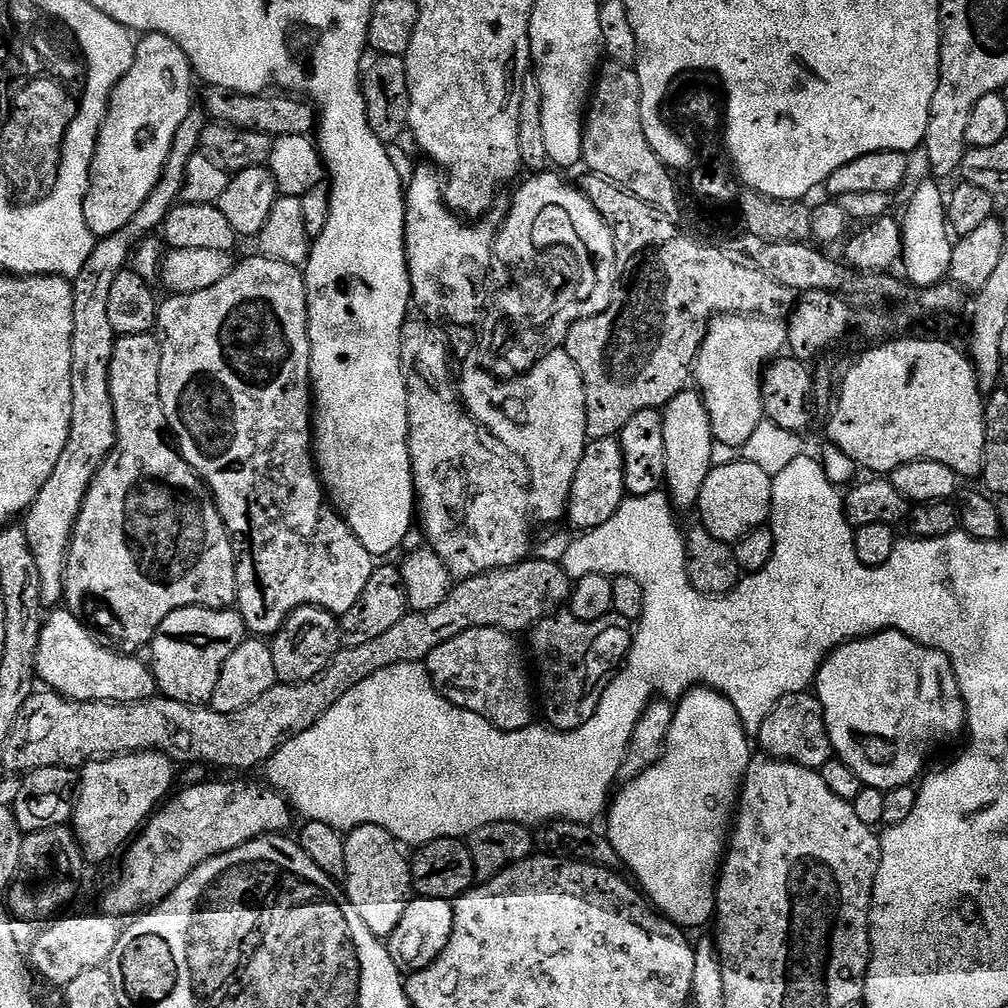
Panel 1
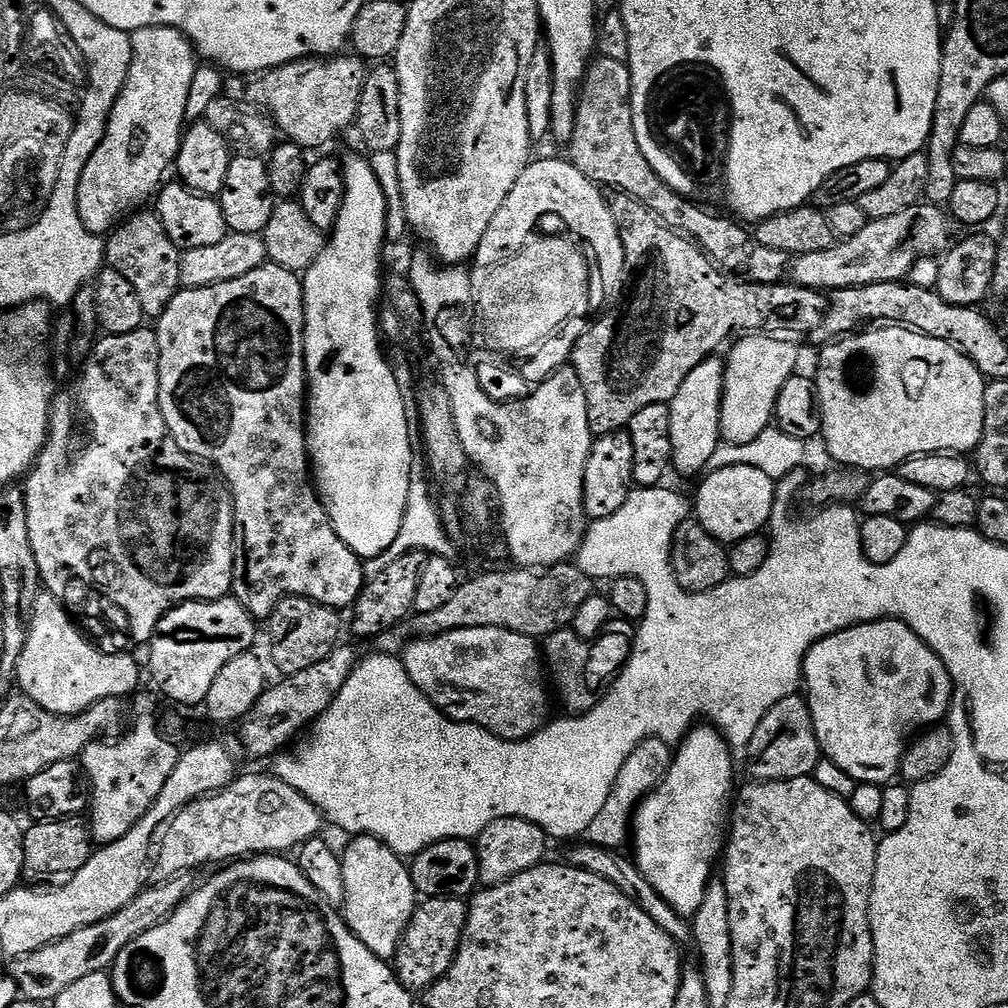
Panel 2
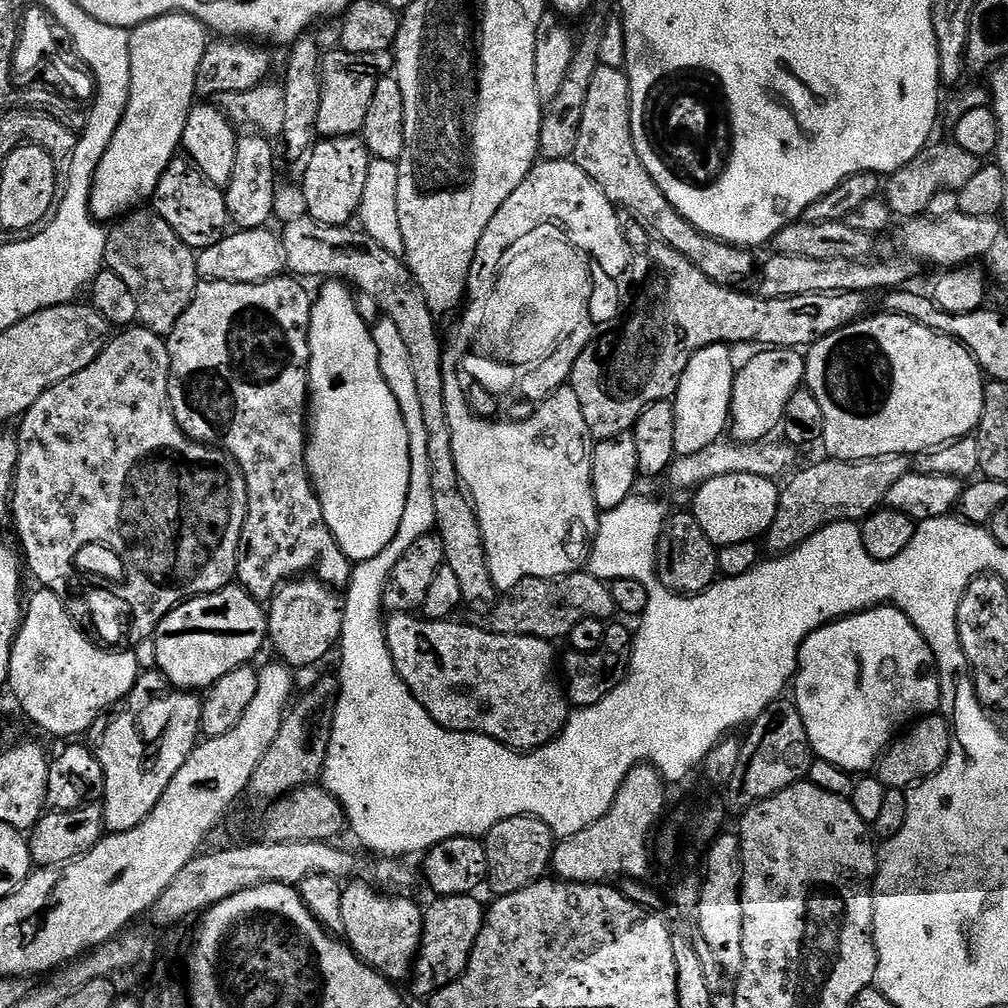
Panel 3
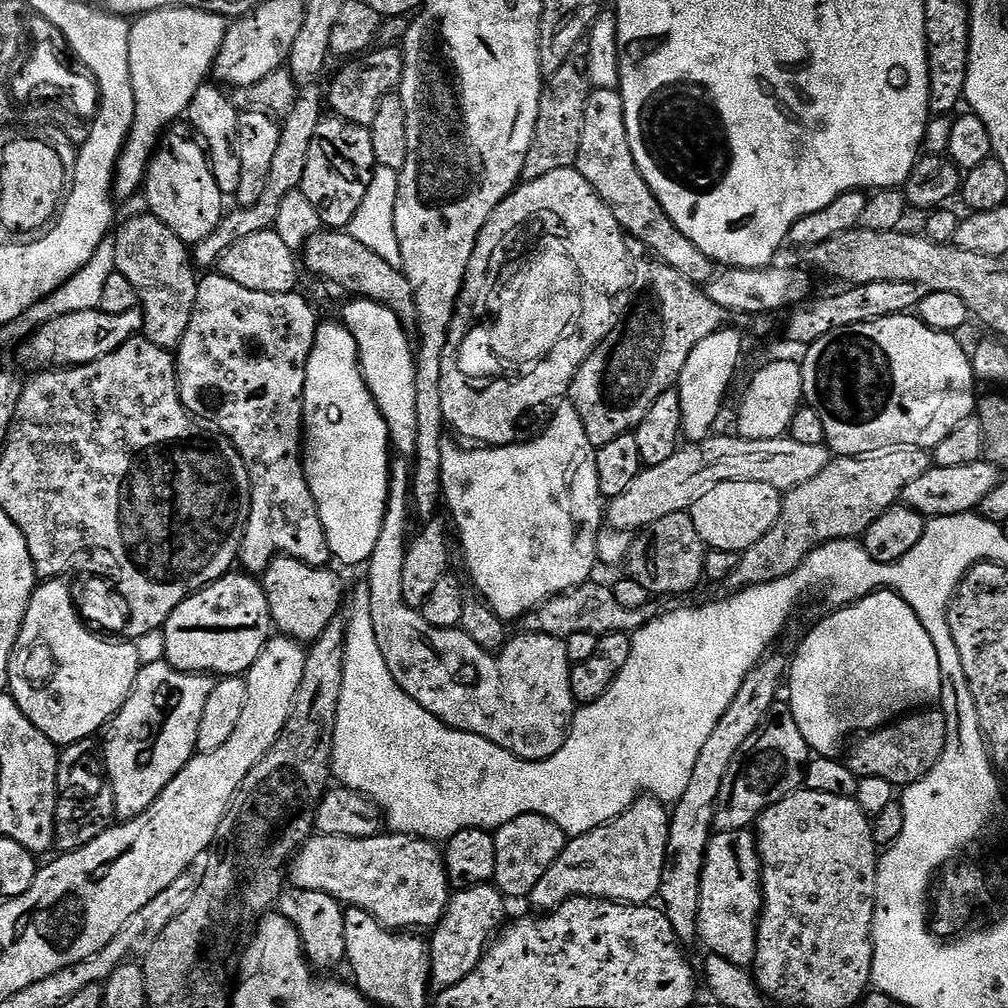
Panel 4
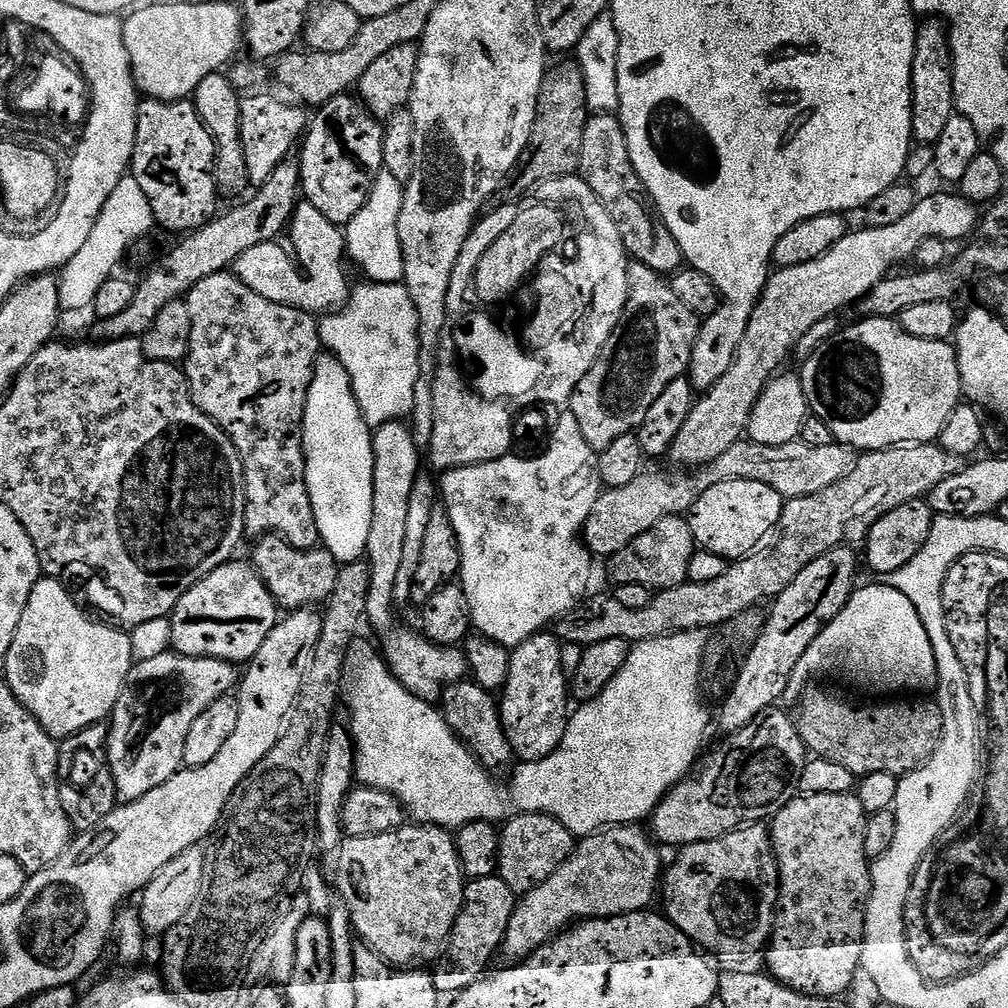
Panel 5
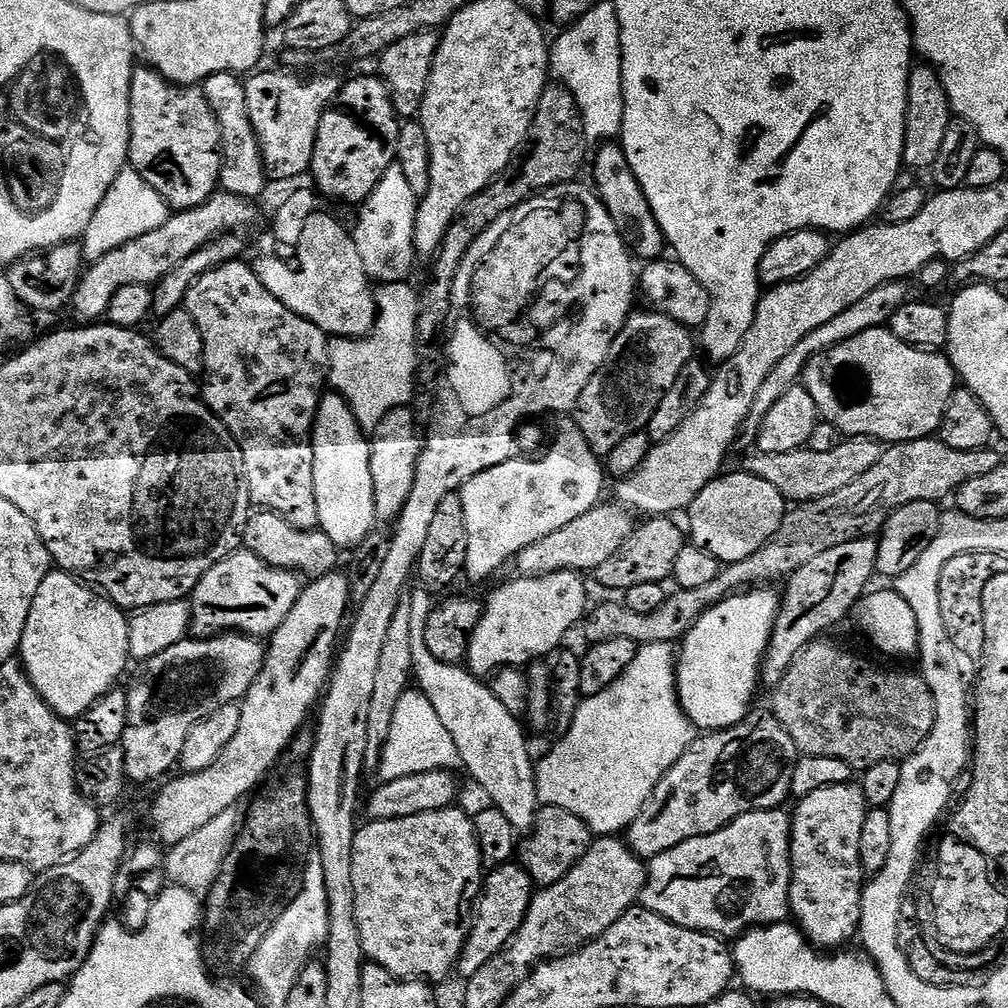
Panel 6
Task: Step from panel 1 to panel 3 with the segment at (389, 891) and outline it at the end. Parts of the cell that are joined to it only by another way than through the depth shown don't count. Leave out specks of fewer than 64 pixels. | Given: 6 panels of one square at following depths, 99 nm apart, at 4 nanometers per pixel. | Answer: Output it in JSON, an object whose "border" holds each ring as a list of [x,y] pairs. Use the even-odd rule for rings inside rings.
{"border":[[[371,883],[368,884],[352,884],[347,885],[344,888],[342,894],[342,926],[344,931],[342,933],[343,939],[346,941],[349,948],[356,953],[356,957],[359,960],[363,960],[364,963],[368,964],[376,972],[381,972],[384,977],[393,982],[401,982],[400,980],[407,981],[411,977],[414,971],[414,965],[416,962],[416,956],[420,953],[420,943],[422,942],[422,934],[424,933],[424,913],[423,907],[419,908],[412,900],[407,900],[407,895],[404,894],[389,894],[387,891],[381,890],[379,887],[373,886]]]}

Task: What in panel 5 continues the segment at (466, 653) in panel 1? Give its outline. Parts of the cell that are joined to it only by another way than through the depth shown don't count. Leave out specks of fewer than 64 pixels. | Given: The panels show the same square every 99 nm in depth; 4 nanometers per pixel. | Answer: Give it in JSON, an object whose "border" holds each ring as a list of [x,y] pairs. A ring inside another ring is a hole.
{"border":[[[391,420],[373,431],[374,446],[374,522],[370,528],[366,563],[370,570],[370,598],[366,602],[366,620],[380,635],[384,661],[411,692],[429,702],[436,702],[446,690],[459,684],[469,675],[468,658],[456,646],[436,644],[423,631],[407,628],[396,617],[398,601],[396,583],[398,568],[402,566],[402,546],[406,543],[406,518],[410,507],[410,494],[414,482],[422,475],[422,450],[414,440],[411,427],[404,420]],[[551,631],[537,632],[511,649],[512,673],[502,689],[502,717],[513,749],[521,761],[541,760],[562,742],[570,719],[570,676],[562,662],[562,644]]]}

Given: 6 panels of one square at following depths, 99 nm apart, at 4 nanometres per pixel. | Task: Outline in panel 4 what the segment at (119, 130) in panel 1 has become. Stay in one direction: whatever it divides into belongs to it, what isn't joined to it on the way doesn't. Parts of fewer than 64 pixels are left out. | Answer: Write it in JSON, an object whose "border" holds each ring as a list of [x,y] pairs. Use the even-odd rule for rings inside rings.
{"border":[[[159,8],[156,12],[145,12],[131,21],[128,29],[128,57],[130,74],[134,90],[134,122],[128,135],[128,141],[120,151],[116,163],[116,174],[112,178],[112,187],[117,201],[127,202],[143,189],[144,176],[148,173],[148,164],[156,153],[165,132],[171,129],[187,113],[194,94],[209,79],[212,64],[218,50],[224,44],[224,35],[228,32],[225,17],[213,12],[203,12],[200,8]]]}

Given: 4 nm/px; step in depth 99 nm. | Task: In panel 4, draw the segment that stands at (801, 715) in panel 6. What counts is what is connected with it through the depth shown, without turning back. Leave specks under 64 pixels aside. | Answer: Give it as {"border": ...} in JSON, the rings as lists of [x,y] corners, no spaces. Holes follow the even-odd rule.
{"border":[[[921,710],[907,716],[901,716],[899,720],[893,720],[891,724],[861,735],[855,741],[852,753],[846,757],[848,769],[856,777],[886,778],[893,786],[907,786],[918,782],[934,766],[938,766],[938,758],[942,758],[946,746],[946,718],[940,710]]]}

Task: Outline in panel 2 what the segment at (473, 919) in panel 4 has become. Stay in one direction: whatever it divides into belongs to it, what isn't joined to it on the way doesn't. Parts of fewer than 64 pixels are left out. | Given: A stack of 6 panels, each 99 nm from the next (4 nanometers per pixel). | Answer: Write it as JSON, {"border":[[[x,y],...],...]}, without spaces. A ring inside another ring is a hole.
{"border":[[[428,898],[417,907],[394,961],[395,974],[406,991],[423,994],[448,974],[464,937],[468,909],[460,898]]]}

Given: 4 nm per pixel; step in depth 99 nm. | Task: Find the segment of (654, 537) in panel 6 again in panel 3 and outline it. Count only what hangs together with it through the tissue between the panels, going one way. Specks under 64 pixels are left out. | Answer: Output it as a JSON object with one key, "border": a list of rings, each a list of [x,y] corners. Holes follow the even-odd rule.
{"border":[[[673,511],[664,521],[660,545],[656,547],[656,574],[677,596],[697,596],[699,592],[707,592],[711,584],[717,583],[720,570],[717,551],[717,545],[706,538],[691,511]]]}

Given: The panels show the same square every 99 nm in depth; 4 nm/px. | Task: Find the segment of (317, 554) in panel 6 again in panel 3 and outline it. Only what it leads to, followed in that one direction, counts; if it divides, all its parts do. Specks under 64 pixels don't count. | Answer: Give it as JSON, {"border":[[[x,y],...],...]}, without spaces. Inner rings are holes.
{"border":[[[293,578],[281,584],[267,605],[268,640],[279,659],[293,670],[308,668],[328,655],[340,643],[344,602],[337,589],[315,578]]]}

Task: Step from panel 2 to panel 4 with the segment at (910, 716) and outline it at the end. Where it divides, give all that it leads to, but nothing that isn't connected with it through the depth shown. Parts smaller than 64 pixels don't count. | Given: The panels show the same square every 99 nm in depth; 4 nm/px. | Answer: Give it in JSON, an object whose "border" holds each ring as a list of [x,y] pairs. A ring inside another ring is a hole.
{"border":[[[877,590],[856,604],[832,610],[804,636],[796,657],[791,657],[786,673],[786,707],[792,713],[802,738],[817,757],[832,758],[847,736],[867,734],[899,720],[901,716],[939,705],[942,694],[942,666],[938,666],[938,650],[926,634],[926,626],[918,622],[918,614],[897,592]]]}

